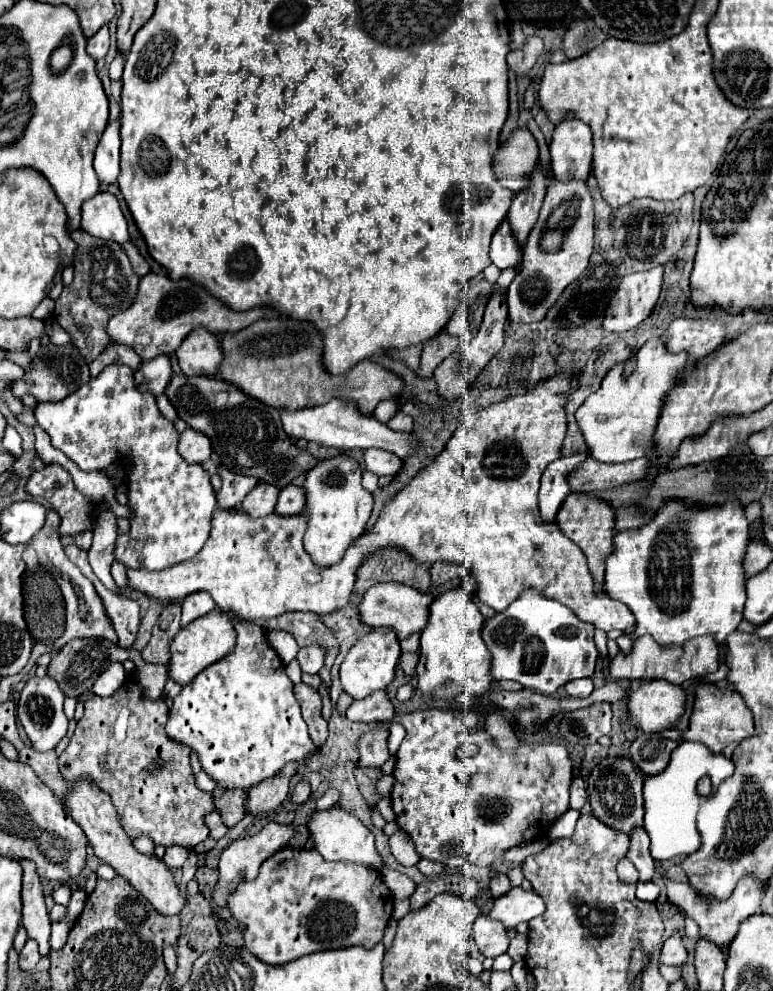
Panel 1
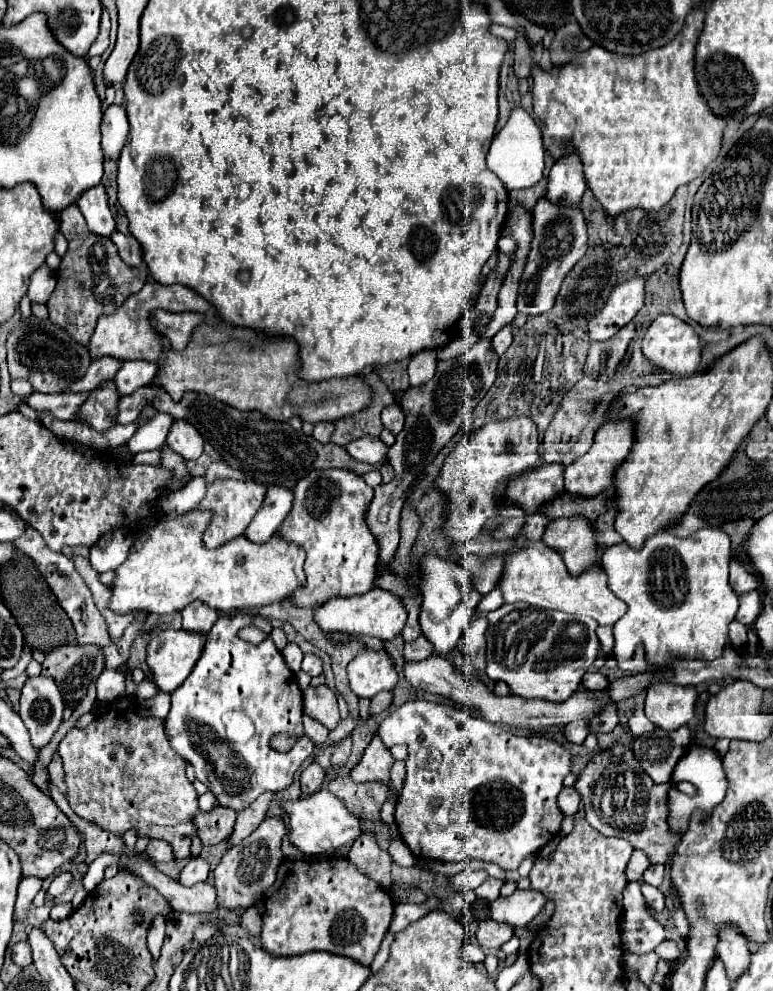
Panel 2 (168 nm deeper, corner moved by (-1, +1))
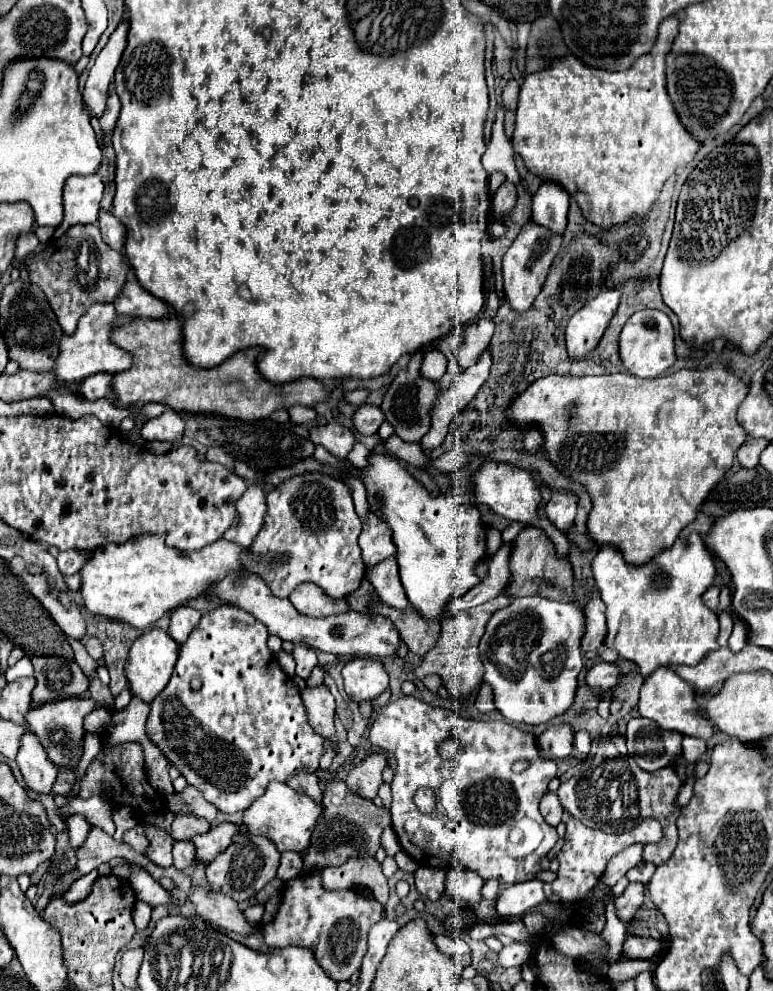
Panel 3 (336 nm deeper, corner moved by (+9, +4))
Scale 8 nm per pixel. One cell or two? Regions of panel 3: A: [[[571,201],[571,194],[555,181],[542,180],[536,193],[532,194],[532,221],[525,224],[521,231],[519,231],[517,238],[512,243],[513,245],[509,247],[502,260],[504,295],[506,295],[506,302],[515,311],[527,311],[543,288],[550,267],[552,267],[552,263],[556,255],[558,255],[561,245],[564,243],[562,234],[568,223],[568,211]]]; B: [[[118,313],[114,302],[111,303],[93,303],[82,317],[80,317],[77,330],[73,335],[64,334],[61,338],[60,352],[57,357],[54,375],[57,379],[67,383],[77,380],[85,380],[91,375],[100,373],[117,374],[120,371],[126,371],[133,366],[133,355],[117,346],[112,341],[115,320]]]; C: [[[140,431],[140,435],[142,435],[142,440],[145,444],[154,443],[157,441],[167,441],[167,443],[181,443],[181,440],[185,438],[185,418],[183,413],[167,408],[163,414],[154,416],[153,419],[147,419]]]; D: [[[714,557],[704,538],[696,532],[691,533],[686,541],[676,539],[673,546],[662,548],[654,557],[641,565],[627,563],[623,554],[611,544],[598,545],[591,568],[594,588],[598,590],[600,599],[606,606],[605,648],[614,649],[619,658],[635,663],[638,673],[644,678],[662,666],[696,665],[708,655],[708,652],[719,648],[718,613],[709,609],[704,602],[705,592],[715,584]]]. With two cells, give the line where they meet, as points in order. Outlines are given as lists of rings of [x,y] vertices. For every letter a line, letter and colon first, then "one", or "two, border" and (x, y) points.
A: two, border (532, 221), (547, 227), (562, 233)
B: one
C: one
D: one

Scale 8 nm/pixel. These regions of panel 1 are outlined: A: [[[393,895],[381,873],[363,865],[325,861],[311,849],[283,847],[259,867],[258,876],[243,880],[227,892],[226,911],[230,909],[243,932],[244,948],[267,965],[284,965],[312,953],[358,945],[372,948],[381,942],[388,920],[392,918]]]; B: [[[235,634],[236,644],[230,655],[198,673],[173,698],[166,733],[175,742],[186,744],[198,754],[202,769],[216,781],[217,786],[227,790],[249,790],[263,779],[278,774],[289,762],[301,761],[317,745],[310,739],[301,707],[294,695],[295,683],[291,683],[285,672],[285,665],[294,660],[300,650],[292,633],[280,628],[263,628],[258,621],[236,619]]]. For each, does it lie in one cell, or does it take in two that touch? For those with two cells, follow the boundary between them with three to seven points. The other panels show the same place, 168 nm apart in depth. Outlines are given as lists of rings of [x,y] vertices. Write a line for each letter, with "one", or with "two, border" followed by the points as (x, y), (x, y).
A: one
B: two, border (264, 628), (263, 635), (266, 642), (274, 650), (284, 666)

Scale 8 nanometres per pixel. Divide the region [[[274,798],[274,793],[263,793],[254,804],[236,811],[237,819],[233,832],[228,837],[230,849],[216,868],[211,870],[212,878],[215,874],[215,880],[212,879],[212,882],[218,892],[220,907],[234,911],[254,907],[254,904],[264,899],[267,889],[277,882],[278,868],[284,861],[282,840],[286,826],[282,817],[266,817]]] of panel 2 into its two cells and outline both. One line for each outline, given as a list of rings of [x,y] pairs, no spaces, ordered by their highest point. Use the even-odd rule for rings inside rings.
[[[263,793],[259,799],[248,808],[236,811],[237,819],[234,824],[233,832],[228,837],[229,846],[237,846],[249,834],[257,829],[261,822],[266,819],[267,810],[275,798],[274,793]]]
[[[266,817],[252,834],[227,850],[216,868],[211,870],[212,878],[215,874],[212,882],[218,892],[220,907],[241,911],[264,899],[267,889],[277,882],[278,868],[284,861],[282,840],[285,831],[282,817]]]

